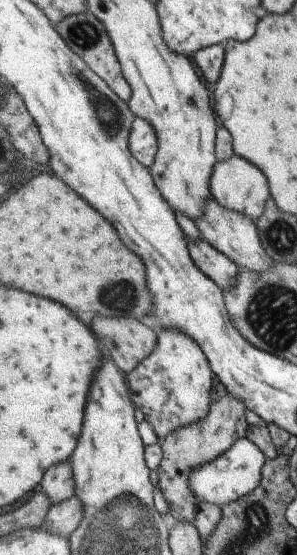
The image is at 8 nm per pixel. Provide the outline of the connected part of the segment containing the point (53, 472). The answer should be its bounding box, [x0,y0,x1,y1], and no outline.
[41,462,75,504]

